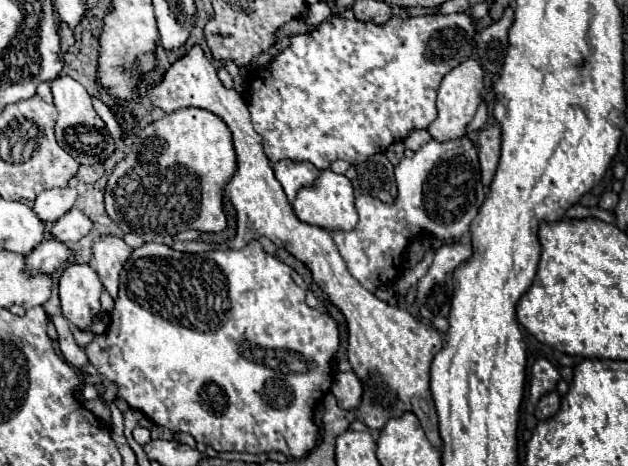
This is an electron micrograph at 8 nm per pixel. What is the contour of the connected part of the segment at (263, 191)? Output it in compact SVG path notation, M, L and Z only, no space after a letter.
M198 45L192 47L180 61L176 61L166 71L162 83L150 89L148 97L156 107L166 113L184 107L208 109L230 127L238 157L238 169L224 191L238 213L238 231L236 237L228 242L228 248L242 249L252 239L266 235L276 243L276 247L284 247L302 263L306 263L312 271L316 285L346 317L350 333L348 359L354 373L364 383L364 395L358 407L358 415L362 417L362 421L372 431L378 431L390 417L400 417L404 411L418 411L428 441L436 449L440 449L442 439L438 435L438 417L430 395L430 363L434 355L442 349L442 335L434 327L416 321L406 309L392 307L386 301L380 301L374 293L366 291L350 275L342 255L332 241L332 235L322 227L312 227L296 219L282 185L274 177L272 163L264 155L262 137L254 131L250 123L250 111L244 99L234 89L226 89L222 85L216 69L204 57Z

